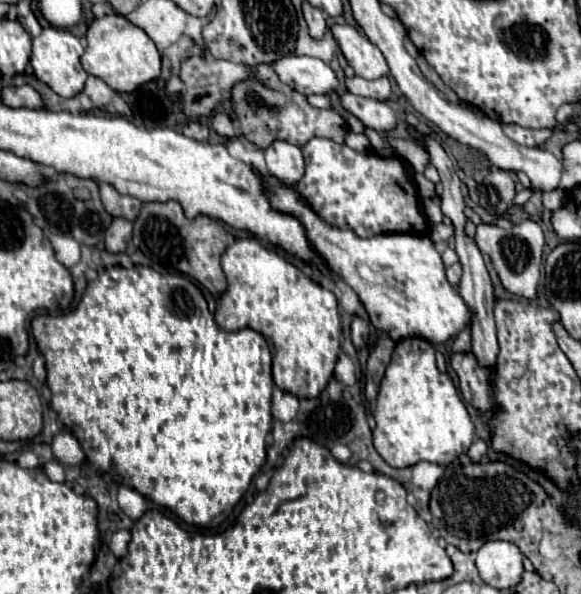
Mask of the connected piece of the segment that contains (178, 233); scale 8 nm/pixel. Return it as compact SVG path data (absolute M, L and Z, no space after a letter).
M176 201L144 203L138 219L134 221L134 245L148 259L152 259L154 265L196 279L214 297L220 297L226 291L226 279L220 267L220 257L228 247L228 233L216 219L210 219L206 215L188 219L180 203Z

